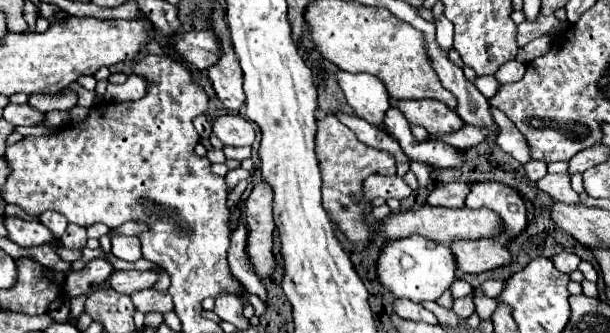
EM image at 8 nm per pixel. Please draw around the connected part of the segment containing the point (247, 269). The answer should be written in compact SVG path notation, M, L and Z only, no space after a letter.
M240 225L236 231L232 231L232 243L228 249L228 263L232 273L242 281L246 291L258 295L266 303L266 289L258 281L252 263L248 261L248 251L246 251L246 227Z

